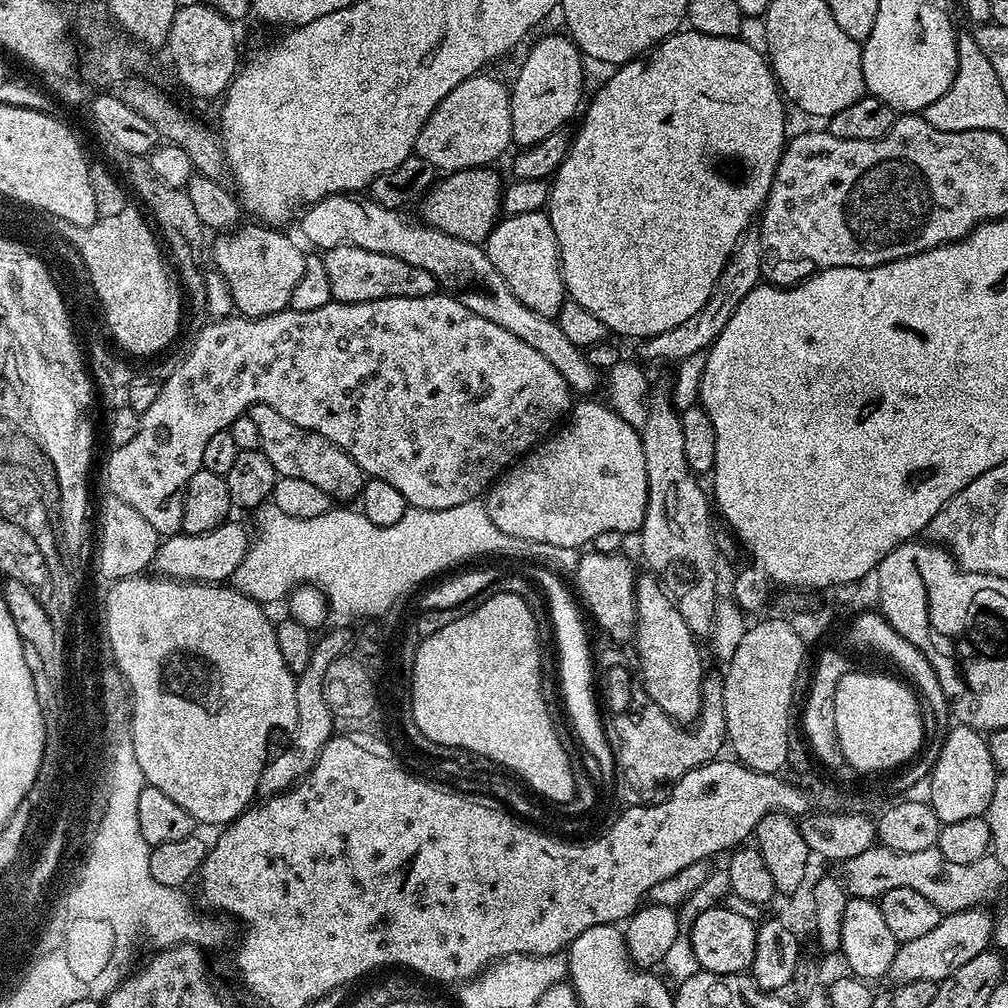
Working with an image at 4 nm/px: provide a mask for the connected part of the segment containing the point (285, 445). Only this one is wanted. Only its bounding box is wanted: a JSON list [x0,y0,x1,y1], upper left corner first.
[246,404,366,502]

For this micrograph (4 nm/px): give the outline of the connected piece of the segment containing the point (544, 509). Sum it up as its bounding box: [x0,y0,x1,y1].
[484,398,648,550]

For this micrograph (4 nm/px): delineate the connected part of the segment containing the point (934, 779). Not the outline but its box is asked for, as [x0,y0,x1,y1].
[926,723,998,825]

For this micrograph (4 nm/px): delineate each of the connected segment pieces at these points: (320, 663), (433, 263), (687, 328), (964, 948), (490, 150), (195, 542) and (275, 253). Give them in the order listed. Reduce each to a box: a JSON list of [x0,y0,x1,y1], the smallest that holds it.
[[257,632,344,797],[299,194,598,394],[639,230,761,364],[891,907,994,984],[415,74,513,173],[152,520,250,584],[210,226,306,320]]

